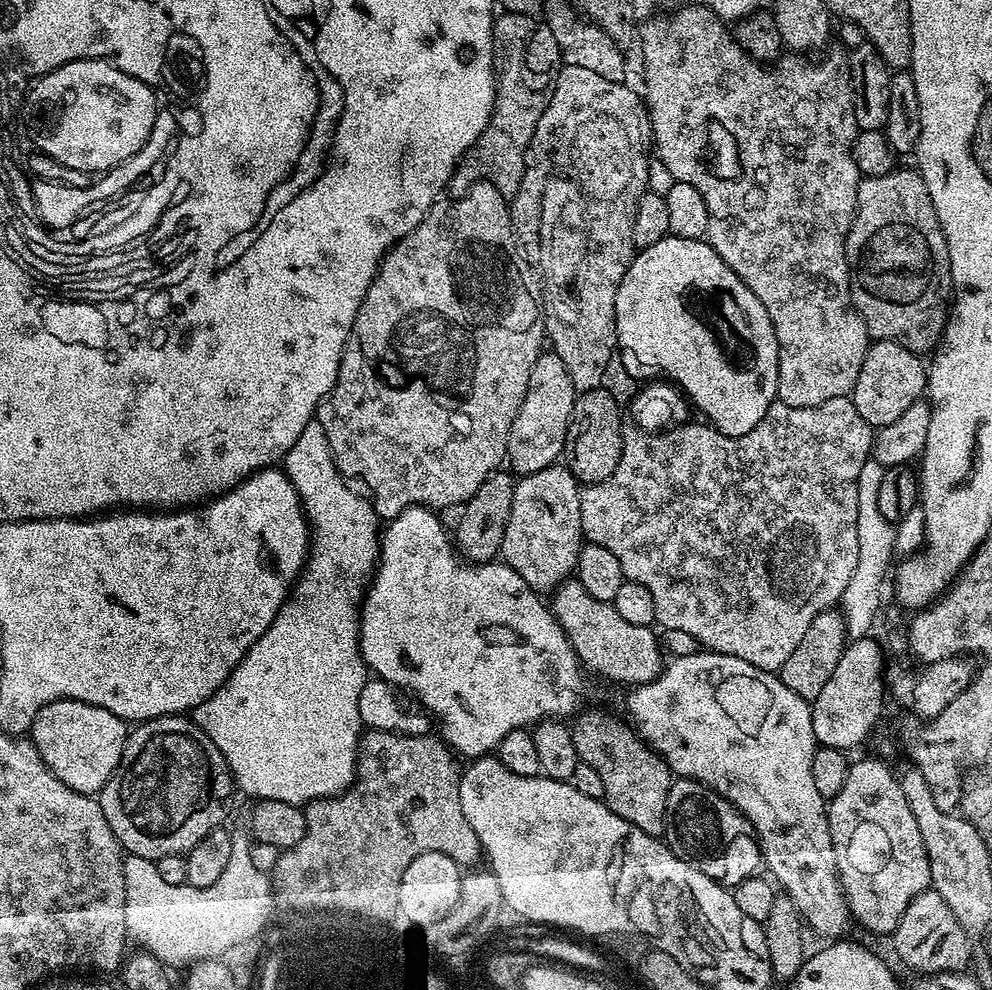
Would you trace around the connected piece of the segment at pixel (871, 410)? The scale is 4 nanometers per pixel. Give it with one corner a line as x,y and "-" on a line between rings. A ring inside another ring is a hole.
876,340
869,343
866,358
862,358
862,370
858,370
858,382
854,382
850,399
866,418
873,430
882,426
890,426
914,402
925,395
928,386
926,364
917,353
906,350
906,346
898,346
898,342

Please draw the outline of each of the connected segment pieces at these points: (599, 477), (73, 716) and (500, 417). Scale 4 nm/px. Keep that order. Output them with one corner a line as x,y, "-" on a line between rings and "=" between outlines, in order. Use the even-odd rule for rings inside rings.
598,387
577,395
568,423
568,441
564,443
564,456
567,468
581,485
597,484
614,474
614,466
618,466
618,458
622,458
624,445
625,425
620,424
620,412
621,404
614,402
614,398
610,398
604,388
=
56,700
32,720
30,739
42,762
62,782
84,796
96,796
116,772
129,729
110,710
77,700
=
480,180
466,194
444,198
433,204
422,222
418,222
410,234
396,241
381,260
370,282
370,290
366,290
366,298
362,298
362,306
358,306
358,314
338,366
338,378
314,417
322,430
326,430
326,442
337,470
349,481
361,480
369,488
367,491
370,493
372,509
381,521
393,520
402,514
402,510
417,506
433,510
459,509
471,498
474,490
478,490
478,486
482,486
482,482
486,482
486,478
490,478
505,463
510,426
514,426
522,398
526,398
530,370
534,370
534,362
538,362
546,344
546,320
542,315
542,304
537,297
535,300
528,293
527,286
520,281
520,272
515,264
516,252
518,256
518,241
516,233
512,231
509,201
489,180

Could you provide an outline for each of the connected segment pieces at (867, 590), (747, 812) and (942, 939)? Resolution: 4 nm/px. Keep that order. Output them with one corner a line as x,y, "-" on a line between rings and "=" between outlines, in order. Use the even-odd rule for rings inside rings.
870,458
866,466
862,466
862,474
858,474
858,563
838,605
849,641
865,639
871,633
868,631
875,626
876,616
878,620
882,608
880,595
884,592
884,578
887,574
889,577
890,565
894,560
897,525
878,510
878,490
882,486
884,470
880,463
=
701,650
689,656
677,656
667,661
666,667
659,676
655,676
648,684
637,684
631,689
628,696
628,716
636,723
635,731
642,737
643,743
651,748
656,755
663,758
673,777
686,780
696,780
700,784
707,784
722,798
730,801
737,810
752,824
752,831
756,833
760,842
760,854
766,868
769,868
771,879
782,889
783,895
794,902
794,906
800,912
801,921
809,929
812,928
824,938
840,938
850,925
848,904
844,901
844,891
840,889
840,876
836,872
836,859
834,858
834,846
830,838
830,826
828,825
828,810
822,794
814,786
814,754
818,747
814,738
814,722
809,701
798,698
794,690
790,690
780,681
779,675
771,672
763,672
750,662
742,662
742,658
727,656
721,652
=
929,890
918,894
910,906
906,906
906,914
893,930
890,937
896,956
916,974
934,972
963,972
973,959
970,937
964,927
954,918
954,910
946,906
942,894
-
968,959
969,964
968,964
-
968,964
968,965
967,965

